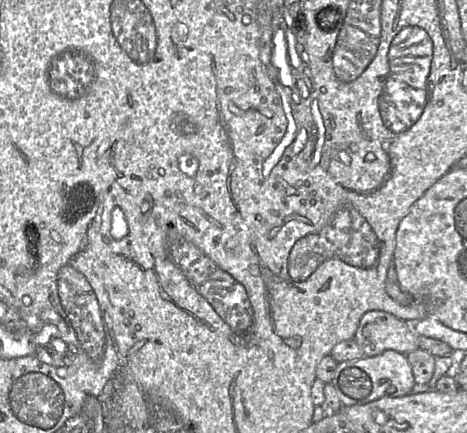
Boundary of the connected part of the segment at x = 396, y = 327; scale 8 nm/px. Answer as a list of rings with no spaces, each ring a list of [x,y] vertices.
[[[372,310],[362,316],[353,339],[366,357],[372,357],[386,350],[407,355],[419,348],[418,337],[410,322],[385,311]]]

